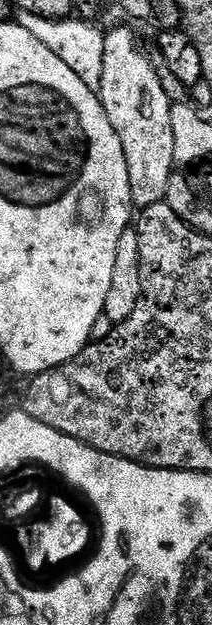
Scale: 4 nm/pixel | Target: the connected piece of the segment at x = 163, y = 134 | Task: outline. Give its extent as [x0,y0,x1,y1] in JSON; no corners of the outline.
[99,26,176,207]

